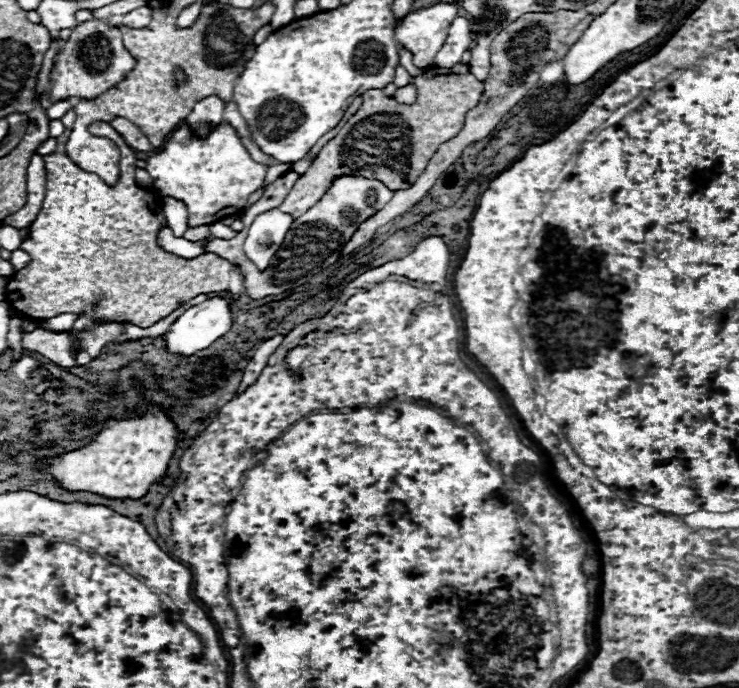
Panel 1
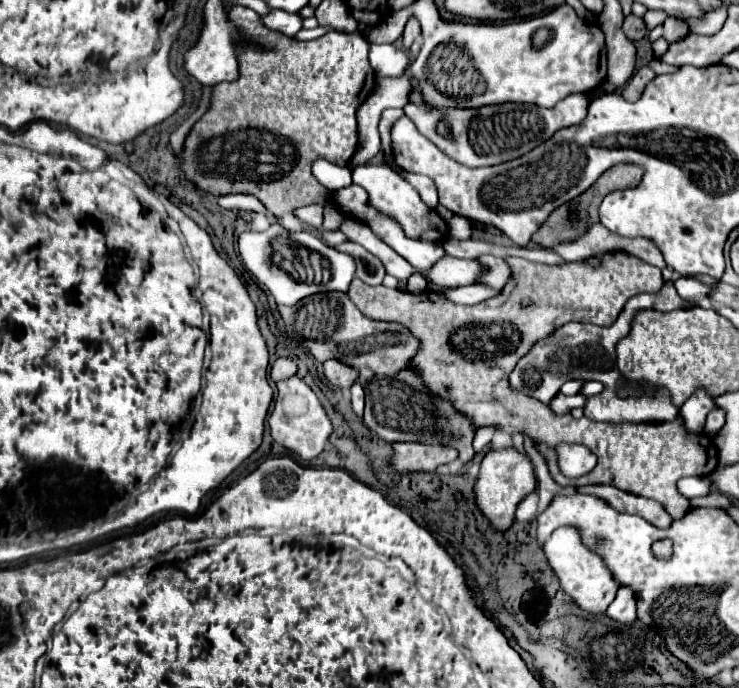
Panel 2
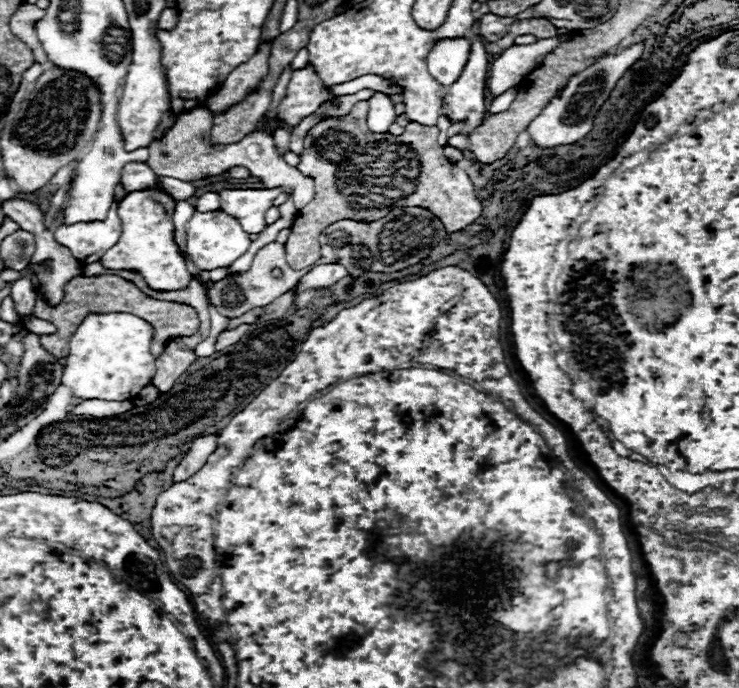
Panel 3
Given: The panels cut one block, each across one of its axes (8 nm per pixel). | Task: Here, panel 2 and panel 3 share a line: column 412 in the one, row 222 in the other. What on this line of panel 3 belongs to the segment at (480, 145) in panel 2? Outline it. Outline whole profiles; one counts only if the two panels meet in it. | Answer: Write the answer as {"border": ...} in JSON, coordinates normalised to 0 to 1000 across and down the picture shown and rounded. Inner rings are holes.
{"border":[[[154,291],[141,323],[106,323],[97,328],[78,328],[73,346],[89,358],[108,384],[124,384],[141,372],[165,340],[165,320],[160,314],[162,294]]]}

